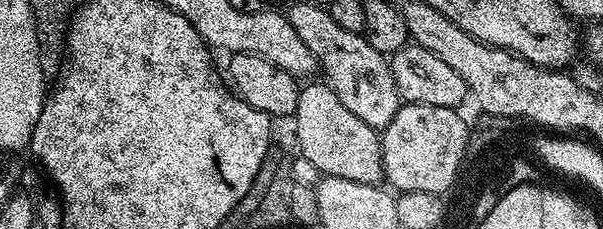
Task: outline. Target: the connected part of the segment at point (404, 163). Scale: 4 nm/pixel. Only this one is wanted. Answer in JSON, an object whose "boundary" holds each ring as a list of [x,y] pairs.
{"boundary":[[[403,103],[393,115],[392,121],[382,129],[383,175],[392,190],[399,193],[437,193],[450,187],[451,176],[455,165],[458,165],[463,145],[435,145],[437,121],[441,121],[441,117],[443,107],[433,107],[429,103]]]}

